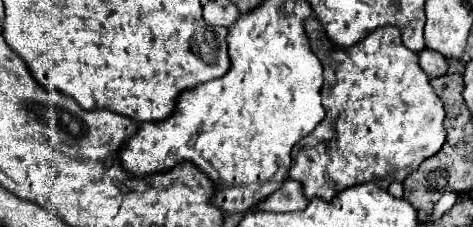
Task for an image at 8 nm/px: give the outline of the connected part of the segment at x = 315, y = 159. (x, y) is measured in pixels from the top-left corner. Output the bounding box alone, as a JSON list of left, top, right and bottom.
[289,16,447,200]

